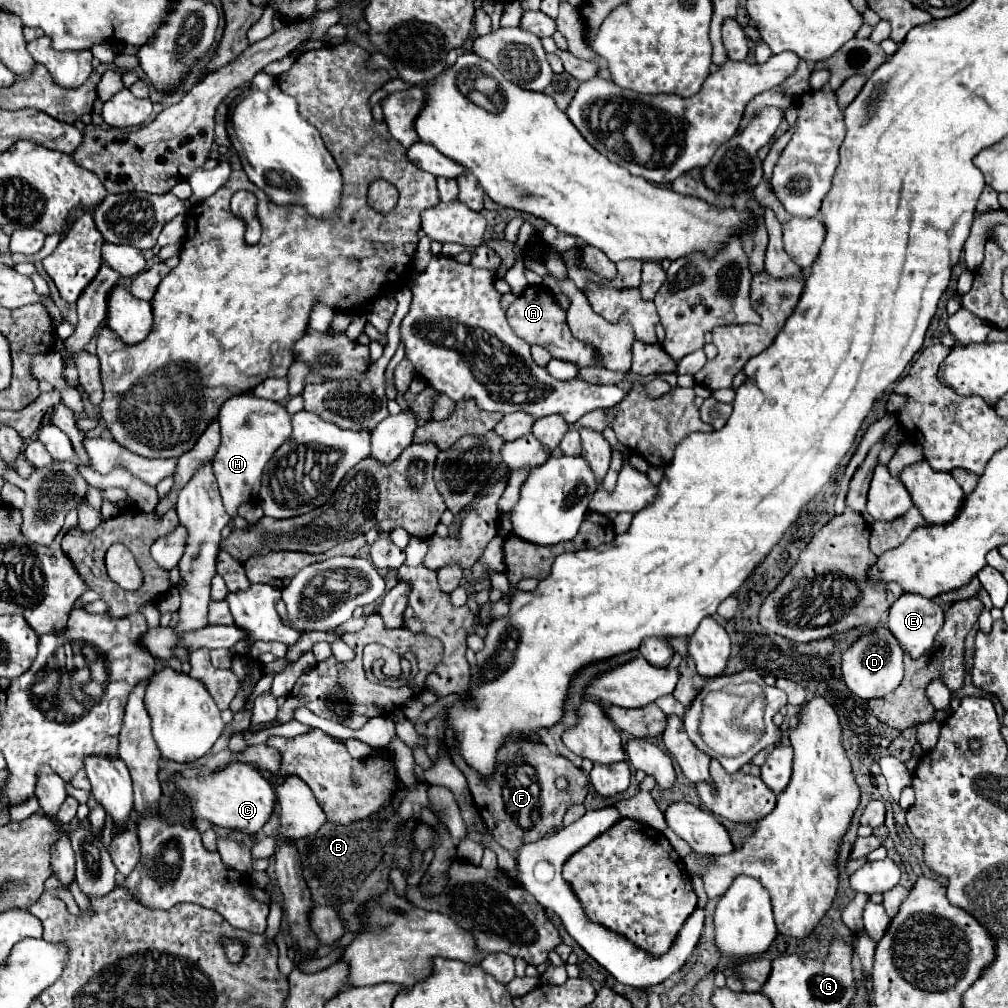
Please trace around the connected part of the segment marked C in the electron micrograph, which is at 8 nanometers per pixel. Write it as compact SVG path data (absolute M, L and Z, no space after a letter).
M234 763L194 779L182 779L180 775L176 775L174 781L176 787L190 797L194 813L198 813L198 819L210 821L216 829L240 831L252 839L256 839L258 831L268 823L278 803L274 785L252 765Z

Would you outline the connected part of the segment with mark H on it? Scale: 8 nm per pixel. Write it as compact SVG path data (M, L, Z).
M252 393L230 397L222 405L218 421L220 421L222 445L212 461L212 471L218 481L226 513L230 517L236 517L238 505L254 501L258 497L258 485L262 479L264 465L274 455L278 445L282 445L290 437L292 425L284 403L260 399L254 397Z

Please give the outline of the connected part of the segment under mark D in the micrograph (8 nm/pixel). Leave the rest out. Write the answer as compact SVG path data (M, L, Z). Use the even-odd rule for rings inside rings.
M876 627L874 633L858 637L844 653L842 653L842 677L846 687L856 693L860 699L874 699L884 697L886 693L894 691L902 677L904 677L904 663L902 663L902 649L888 627Z

